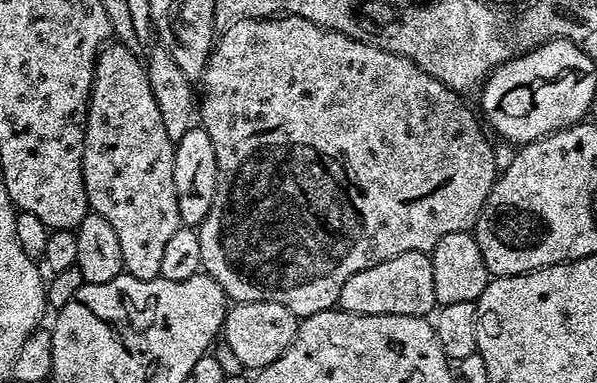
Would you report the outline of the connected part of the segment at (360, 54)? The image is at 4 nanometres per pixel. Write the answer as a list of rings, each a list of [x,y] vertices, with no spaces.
[[[271,16],[268,18],[242,18],[231,23],[228,31],[219,35],[204,69],[202,85],[204,98],[198,102],[198,118],[214,144],[214,157],[218,160],[218,188],[214,204],[198,227],[203,273],[219,284],[222,292],[233,303],[273,302],[290,308],[297,319],[303,320],[323,310],[331,310],[339,303],[342,286],[350,276],[374,264],[394,260],[406,252],[430,252],[444,236],[452,232],[471,231],[480,219],[482,208],[498,177],[496,154],[480,131],[481,119],[477,111],[467,106],[465,99],[446,84],[434,80],[418,64],[408,58],[391,54],[383,45],[371,46],[359,42],[359,37],[325,30],[305,18]]]

